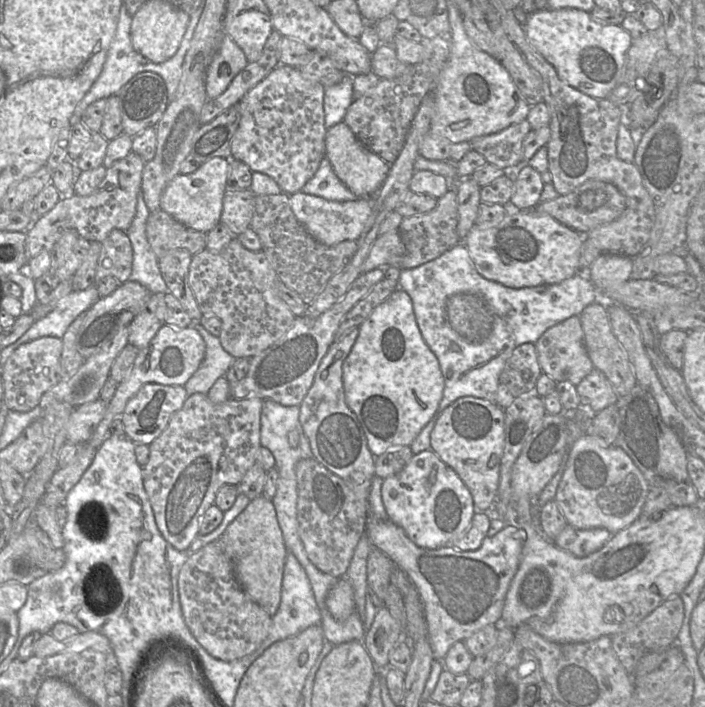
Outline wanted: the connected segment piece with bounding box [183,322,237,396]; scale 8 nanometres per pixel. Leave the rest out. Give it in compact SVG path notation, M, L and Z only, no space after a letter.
M200 323L193 327L200 333L205 344L205 358L192 377L183 385L188 395L207 394L213 384L224 377L229 368L237 361L221 345L219 337L209 333Z

